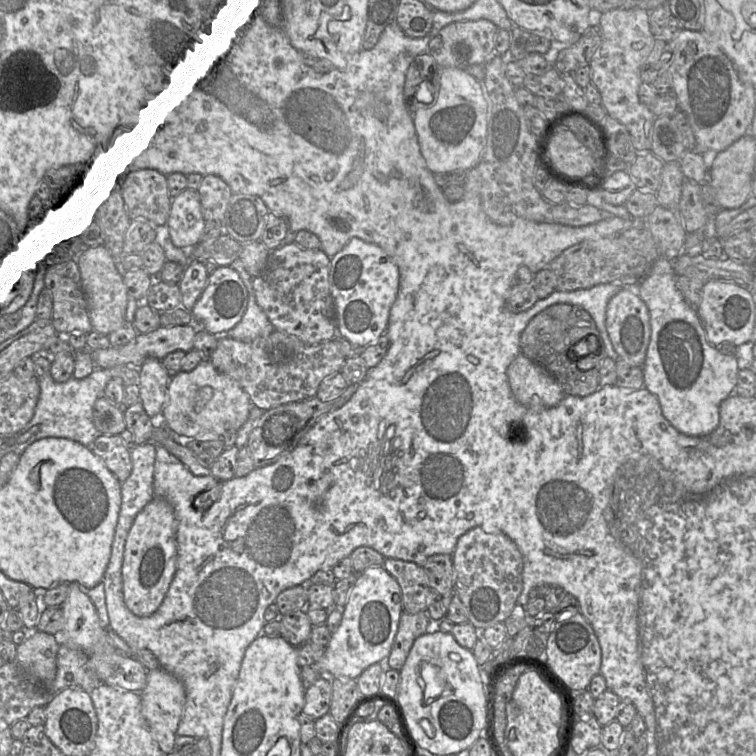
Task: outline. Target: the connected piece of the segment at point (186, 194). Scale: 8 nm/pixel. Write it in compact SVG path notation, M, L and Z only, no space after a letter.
M182 189L177 195L170 196L170 209L165 226L171 242L180 248L189 249L199 243L202 230L202 214L200 202L195 189Z

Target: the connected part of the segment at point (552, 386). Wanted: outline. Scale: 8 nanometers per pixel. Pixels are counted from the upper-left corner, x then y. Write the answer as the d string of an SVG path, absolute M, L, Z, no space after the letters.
M519 353L506 370L510 391L520 404L552 409L565 394L556 379L539 363Z

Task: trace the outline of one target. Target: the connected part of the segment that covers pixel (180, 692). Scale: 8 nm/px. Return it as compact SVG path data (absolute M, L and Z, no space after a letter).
M158 668L147 672L146 686L140 692L140 696L142 704L141 712L147 721L153 737L164 753L171 753L175 749L176 731L186 700L184 685L174 675L162 668Z

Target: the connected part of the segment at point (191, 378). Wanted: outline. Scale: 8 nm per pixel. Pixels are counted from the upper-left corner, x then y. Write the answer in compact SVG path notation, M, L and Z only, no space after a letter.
M203 359L189 372L179 371L168 383L167 402L162 410L164 427L194 439L221 439L228 431L238 431L247 421L251 400L232 378L219 372L209 359Z

